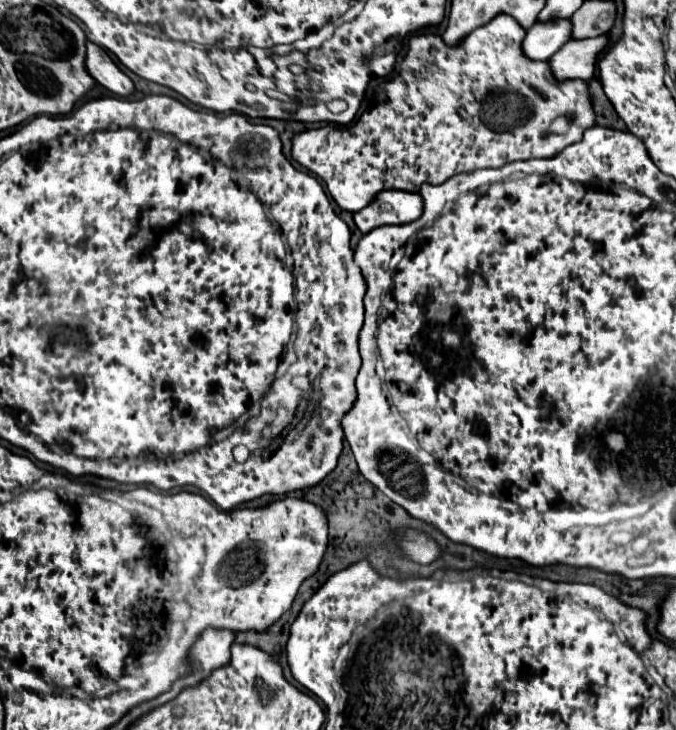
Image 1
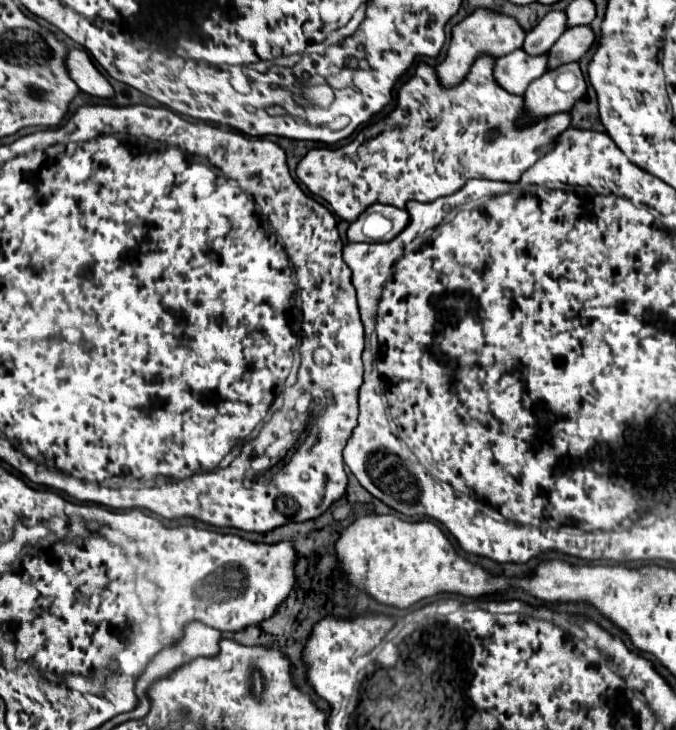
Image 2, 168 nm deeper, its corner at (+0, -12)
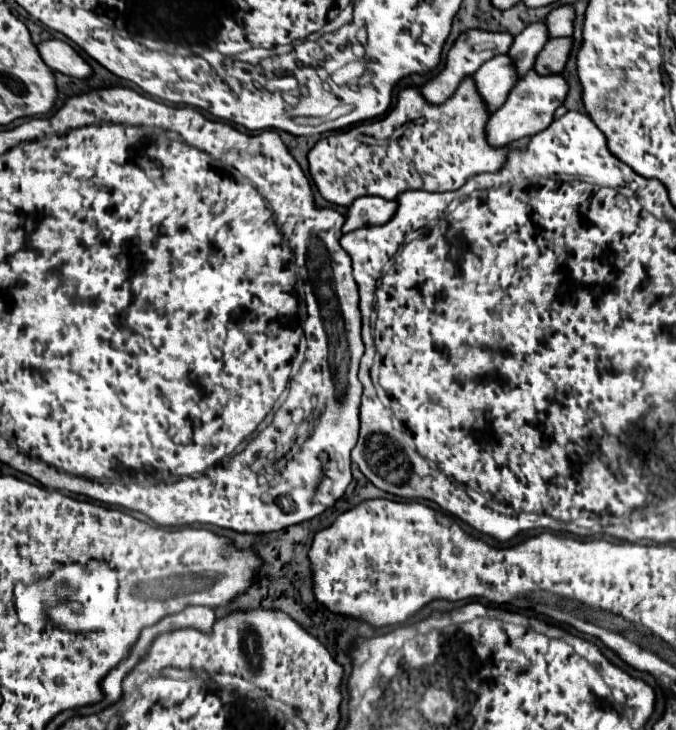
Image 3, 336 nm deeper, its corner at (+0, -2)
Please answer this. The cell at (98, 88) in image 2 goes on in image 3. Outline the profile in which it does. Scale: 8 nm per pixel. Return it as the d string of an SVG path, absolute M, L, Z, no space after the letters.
M44 40L38 44L38 54L48 68L74 78L88 78L90 66L62 40Z

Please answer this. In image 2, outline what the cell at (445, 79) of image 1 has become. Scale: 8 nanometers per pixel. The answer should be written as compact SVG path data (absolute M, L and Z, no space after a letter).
M478 56L462 84L446 88L442 86L436 70L430 64L420 62L414 76L398 90L398 102L386 118L386 122L394 128L370 138L360 132L352 142L338 148L312 148L296 166L298 180L304 182L312 194L324 198L332 206L332 212L346 222L358 220L358 216L374 202L404 208L408 200L432 202L436 198L450 196L470 178L518 182L536 160L556 146L558 136L570 128L572 116L570 112L562 112L518 126L516 120L524 116L524 98L506 92L496 82L494 66L494 56Z

